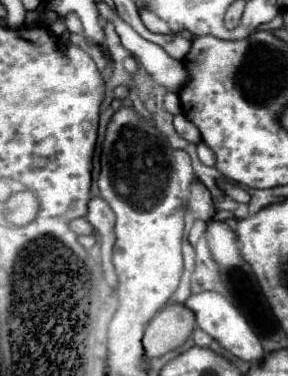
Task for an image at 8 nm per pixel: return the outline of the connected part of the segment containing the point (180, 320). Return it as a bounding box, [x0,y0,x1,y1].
[144,304,196,360]

